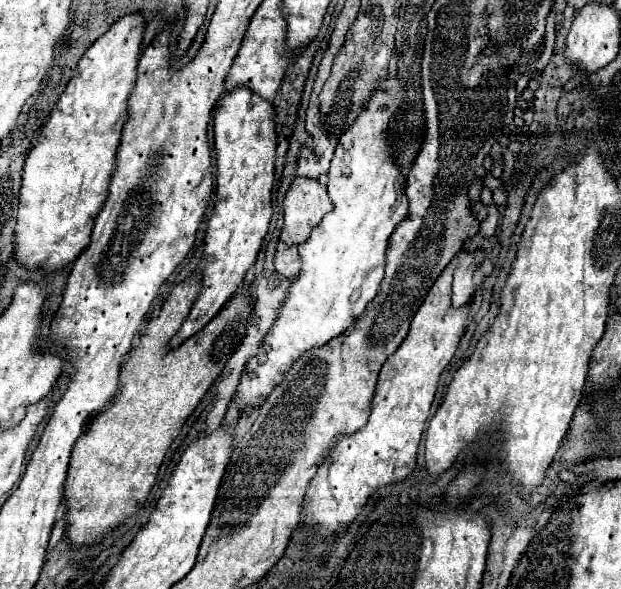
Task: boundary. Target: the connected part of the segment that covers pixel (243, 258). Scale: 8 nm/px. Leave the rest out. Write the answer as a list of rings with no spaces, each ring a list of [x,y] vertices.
[[[239,86],[235,92],[225,94],[221,104],[215,110],[215,150],[217,150],[217,186],[215,186],[215,202],[213,214],[207,222],[207,234],[203,240],[203,262],[205,268],[201,272],[203,284],[197,300],[191,306],[189,316],[177,330],[177,334],[169,340],[171,350],[185,342],[185,338],[197,334],[205,324],[209,324],[223,306],[235,296],[237,288],[243,284],[247,270],[257,260],[261,250],[263,238],[269,232],[269,222],[273,216],[271,208],[271,188],[273,188],[273,162],[275,162],[275,120],[273,120],[273,106],[259,98],[257,94],[249,92],[249,88]]]

